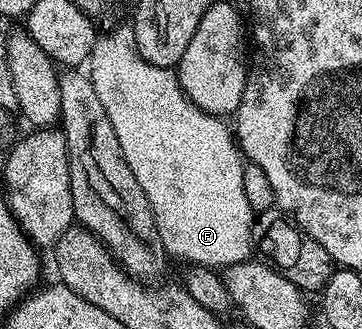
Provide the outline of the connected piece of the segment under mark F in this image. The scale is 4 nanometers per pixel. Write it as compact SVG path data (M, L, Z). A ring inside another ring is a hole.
M133 27L118 28L111 36L99 35L94 42L94 49L88 61L88 75L92 86L96 86L96 94L103 104L104 110L108 110L108 122L112 122L112 130L116 130L116 138L120 138L120 150L124 150L124 158L128 166L132 166L132 174L136 174L136 182L144 190L148 202L154 211L158 233L162 239L162 245L166 247L167 257L178 260L187 260L185 263L190 266L200 268L210 268L215 270L225 270L240 261L247 259L252 252L252 241L250 230L254 227L256 219L255 209L250 209L250 200L246 197L246 184L242 181L242 164L244 157L236 143L235 133L232 131L225 119L220 116L213 116L204 110L200 110L182 93L182 88L178 84L178 74L174 68L161 68L152 66L138 53L138 47L134 41Z

